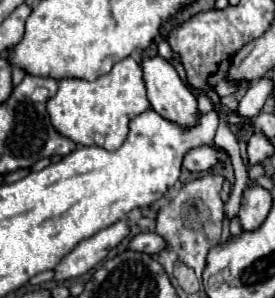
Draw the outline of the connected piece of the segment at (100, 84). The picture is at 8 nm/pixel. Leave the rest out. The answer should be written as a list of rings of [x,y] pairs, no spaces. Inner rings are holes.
[[[134,57],[118,61],[110,73],[100,75],[94,81],[62,79],[56,95],[48,99],[48,115],[56,131],[78,145],[96,145],[110,151],[124,143],[130,119],[146,109],[150,109],[150,103],[142,81],[142,69]]]

